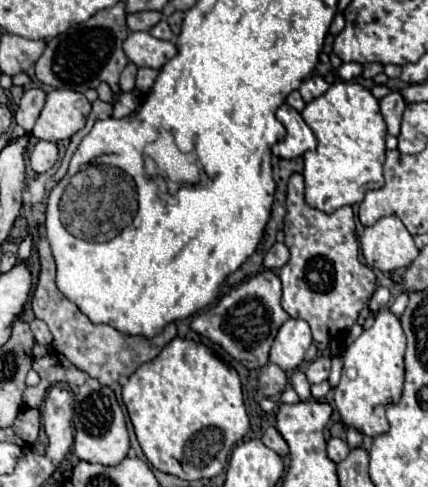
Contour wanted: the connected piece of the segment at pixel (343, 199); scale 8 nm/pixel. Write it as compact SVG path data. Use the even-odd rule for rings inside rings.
M337 82L323 96L311 100L301 112L317 136L317 148L305 152L305 200L327 214L341 206L359 204L369 190L383 186L387 126L379 112L379 100L357 82Z

